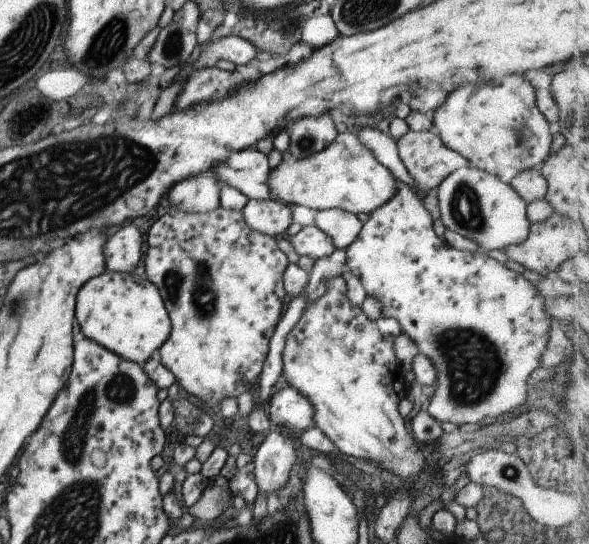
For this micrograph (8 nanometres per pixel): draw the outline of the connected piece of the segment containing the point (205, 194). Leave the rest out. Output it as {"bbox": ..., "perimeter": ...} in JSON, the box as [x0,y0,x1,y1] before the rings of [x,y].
{"bbox":[167,173,219,213],"perimeter":[[[199,173],[177,181],[167,191],[167,205],[176,211],[185,213],[206,213],[219,206],[219,187],[211,173]]]}

